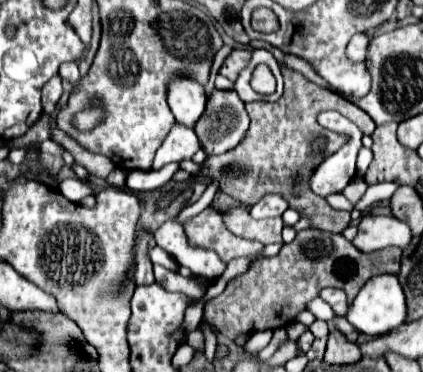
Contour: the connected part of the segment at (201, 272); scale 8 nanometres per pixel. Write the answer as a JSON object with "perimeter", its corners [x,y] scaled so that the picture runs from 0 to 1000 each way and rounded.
{"perimeter":[[[416,586],[392,591],[364,624],[364,640],[378,667],[388,667],[402,688],[411,688],[426,715],[449,720],[459,742],[487,753],[515,753],[534,726],[534,710],[520,699],[520,688],[511,688],[511,677],[487,667],[463,667],[444,651],[440,624]]]}

